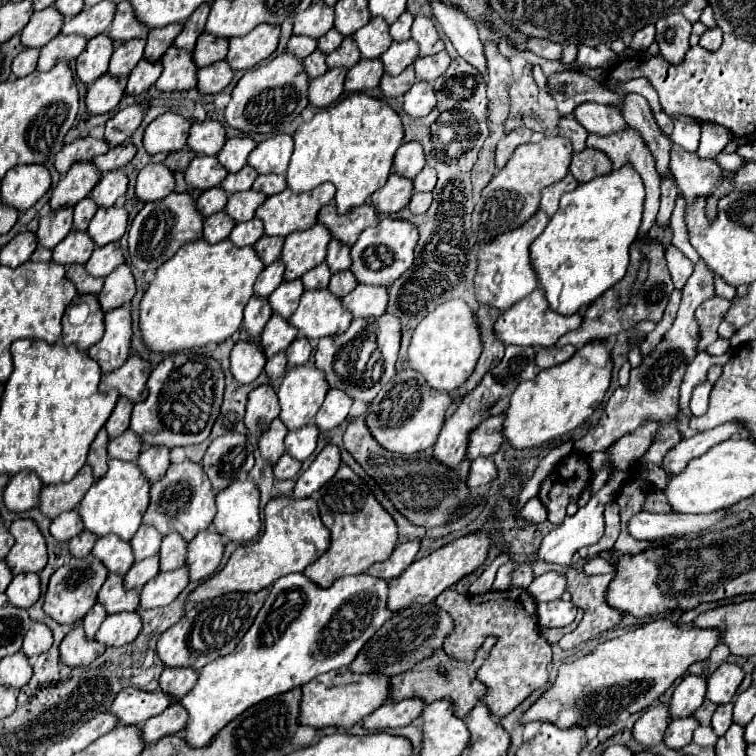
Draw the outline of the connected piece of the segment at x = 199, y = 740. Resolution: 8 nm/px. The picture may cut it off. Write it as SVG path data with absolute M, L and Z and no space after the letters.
M299 572L299 574L287 574L287 576L279 578L279 580L271 586L267 600L265 600L261 612L257 614L257 620L251 624L251 628L247 630L247 634L243 636L243 640L237 644L237 648L235 648L229 656L223 656L221 660L213 660L213 664L207 664L205 668L201 668L201 670L199 670L199 680L197 680L197 684L193 686L191 692L187 692L187 694L181 698L181 704L183 704L183 706L187 708L187 712L189 712L189 722L187 722L187 726L185 726L185 730L187 730L187 732L185 732L185 740L187 740L189 744L193 744L195 748L205 746L221 728L225 728L233 718L237 718L237 716L239 716L241 712L245 712L249 706L253 706L253 704L257 704L257 702L261 702L261 700L265 700L265 698L271 698L271 696L275 696L275 694L283 694L283 692L287 692L289 688L303 686L303 684L307 684L311 678L315 678L315 676L319 676L319 674L323 674L323 672L349 666L349 664L353 662L353 658L357 656L357 652L365 646L365 642L369 640L369 636L373 636L373 632L377 632L377 630L381 628L381 624L385 624L385 620L389 620L389 616L395 614L395 612L389 612L389 608L387 608L387 594L389 594L389 580L381 580L381 578L377 578L377 576L369 576L367 572L365 572L365 574L355 574L355 576L339 578L339 580L335 580L329 588L321 588L319 584L315 584L313 580L309 580L303 572Z

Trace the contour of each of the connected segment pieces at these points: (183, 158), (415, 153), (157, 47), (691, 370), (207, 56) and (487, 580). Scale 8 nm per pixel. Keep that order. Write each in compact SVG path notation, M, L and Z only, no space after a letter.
M179 150L179 152L173 152L173 154L167 154L167 158L165 158L165 166L169 168L169 170L179 170L179 172L183 172L187 166L189 166L189 162L193 160L193 152L191 150Z
M405 142L399 146L395 152L393 160L393 172L405 176L405 178L415 178L425 166L425 154L421 144L417 142Z
M169 24L165 28L153 28L147 36L147 46L145 46L145 56L143 60L157 62L165 50L173 44L177 34L183 30L183 24Z
M730 348L725 354L721 356L709 356L707 352L699 352L695 356L695 360L687 366L683 384L681 384L681 410L689 408L689 400L693 394L695 384L701 384L707 380L707 372L711 366L726 364L734 355L738 348Z
M201 34L197 38L195 50L193 50L193 62L197 68L205 68L211 66L219 60L223 60L227 56L227 40L225 38L217 38L211 34Z
M505 552L499 556L489 565L482 575L469 587L468 593L471 595L483 594L491 590L497 570L510 560L509 555Z

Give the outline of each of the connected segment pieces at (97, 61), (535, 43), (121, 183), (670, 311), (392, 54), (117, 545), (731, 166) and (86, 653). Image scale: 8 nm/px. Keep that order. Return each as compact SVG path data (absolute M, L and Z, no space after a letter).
M95 36L87 42L81 56L75 60L75 74L83 84L95 82L107 72L109 58L113 54L113 40L109 36Z
M527 38L525 40L527 44L527 50L541 56L541 58L547 58L547 60L559 60L561 58L561 46L551 42L551 40L537 40L537 38Z
M113 170L105 172L101 180L95 184L91 190L89 198L99 206L99 208L111 208L121 196L125 196L127 190L127 176L123 170Z
M675 290L675 292L671 294L671 298L669 298L669 304L667 304L667 310L665 310L661 322L659 322L659 324L655 326L655 330L649 332L649 334L645 336L645 340L641 342L641 356L647 356L647 354L663 340L665 332L667 332L667 330L671 328L671 324L673 324L673 316L677 314L679 302L681 302L681 290Z
M405 40L405 42L393 42L389 46L387 52L383 52L379 58L385 66L387 74L401 74L409 64L413 64L413 60L417 58L417 44L413 40Z
M117 536L97 538L91 554L99 558L111 574L119 574L119 576L123 576L133 564L131 544L119 540Z
M721 152L714 158L714 160L717 162L717 164L719 164L719 166L728 172L736 171L744 163L744 159L740 157L736 152L732 154Z
M75 626L61 642L59 646L59 660L65 664L65 666L73 666L73 668L79 668L79 666L85 666L85 664L91 664L97 656L101 656L105 652L105 646L95 642L95 640L87 640L85 638L85 632L81 626Z

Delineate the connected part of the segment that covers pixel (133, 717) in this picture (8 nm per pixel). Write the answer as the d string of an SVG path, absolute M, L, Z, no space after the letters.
M123 688L113 700L109 712L119 716L119 722L123 724L143 724L145 720L161 714L171 704L173 700L169 700L169 696L165 696L161 690L143 692L137 688Z

